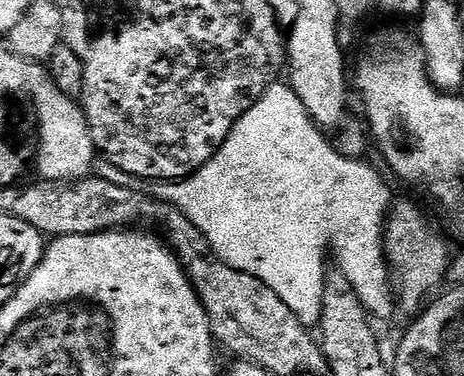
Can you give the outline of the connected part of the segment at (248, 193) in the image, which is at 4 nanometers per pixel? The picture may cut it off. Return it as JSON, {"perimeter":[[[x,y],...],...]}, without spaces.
{"perimeter":[[[276,81],[254,102],[252,109],[248,109],[248,113],[244,113],[244,117],[240,117],[240,121],[230,130],[230,136],[224,141],[224,145],[216,153],[216,157],[212,157],[212,161],[205,163],[197,173],[190,175],[186,181],[162,181],[157,184],[158,191],[156,190],[157,198],[171,203],[173,207],[178,207],[188,217],[188,221],[192,221],[192,225],[196,225],[196,229],[200,229],[200,233],[204,233],[204,237],[212,245],[218,258],[224,260],[228,265],[232,265],[232,269],[240,269],[244,273],[264,281],[264,285],[268,285],[268,289],[272,289],[272,293],[276,293],[276,297],[280,297],[280,301],[284,301],[284,305],[288,305],[288,309],[292,309],[292,313],[296,313],[296,317],[300,317],[302,324],[311,329],[317,328],[322,312],[322,294],[326,291],[328,278],[326,250],[329,247],[334,250],[334,255],[338,258],[337,270],[350,282],[356,297],[365,305],[371,316],[386,315],[393,307],[396,307],[395,300],[392,298],[392,275],[388,270],[384,246],[386,220],[392,206],[390,187],[382,180],[381,173],[373,171],[366,161],[344,157],[338,151],[337,146],[331,140],[329,143],[321,134],[325,135],[304,109],[294,88],[285,82]]]}

